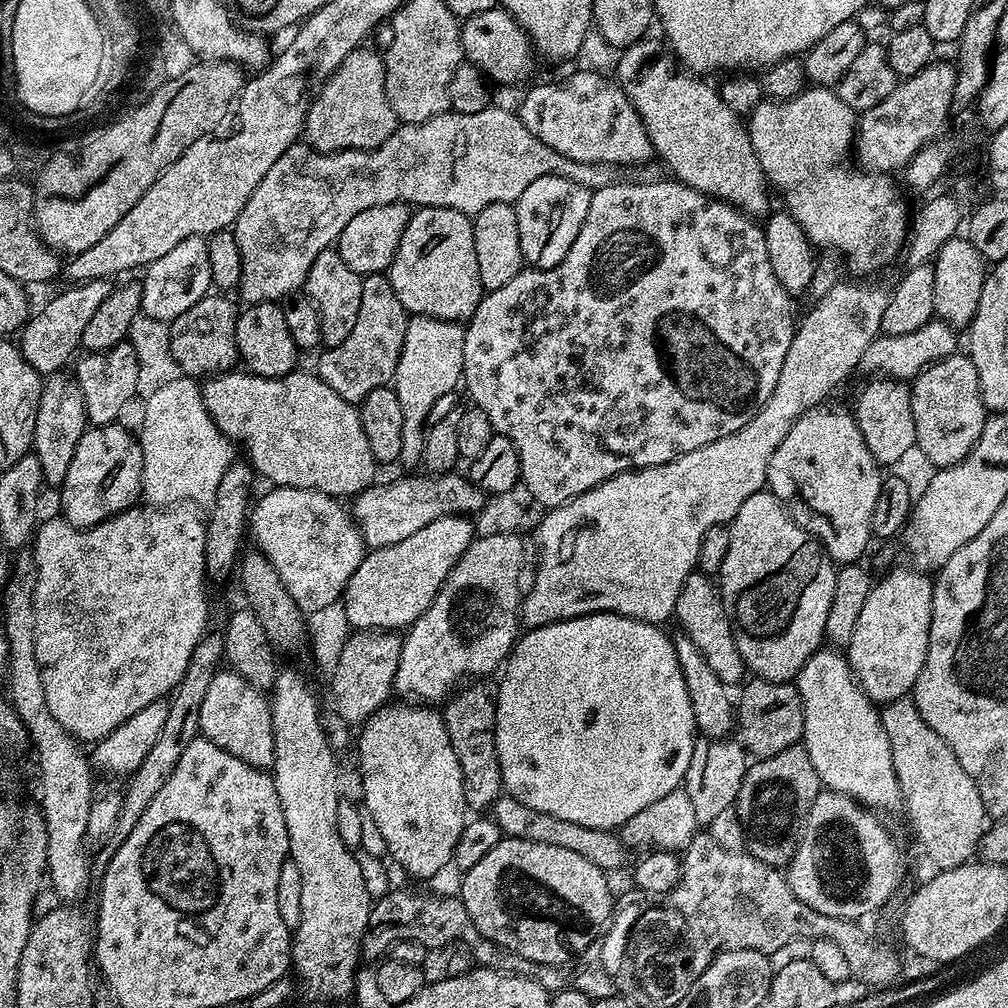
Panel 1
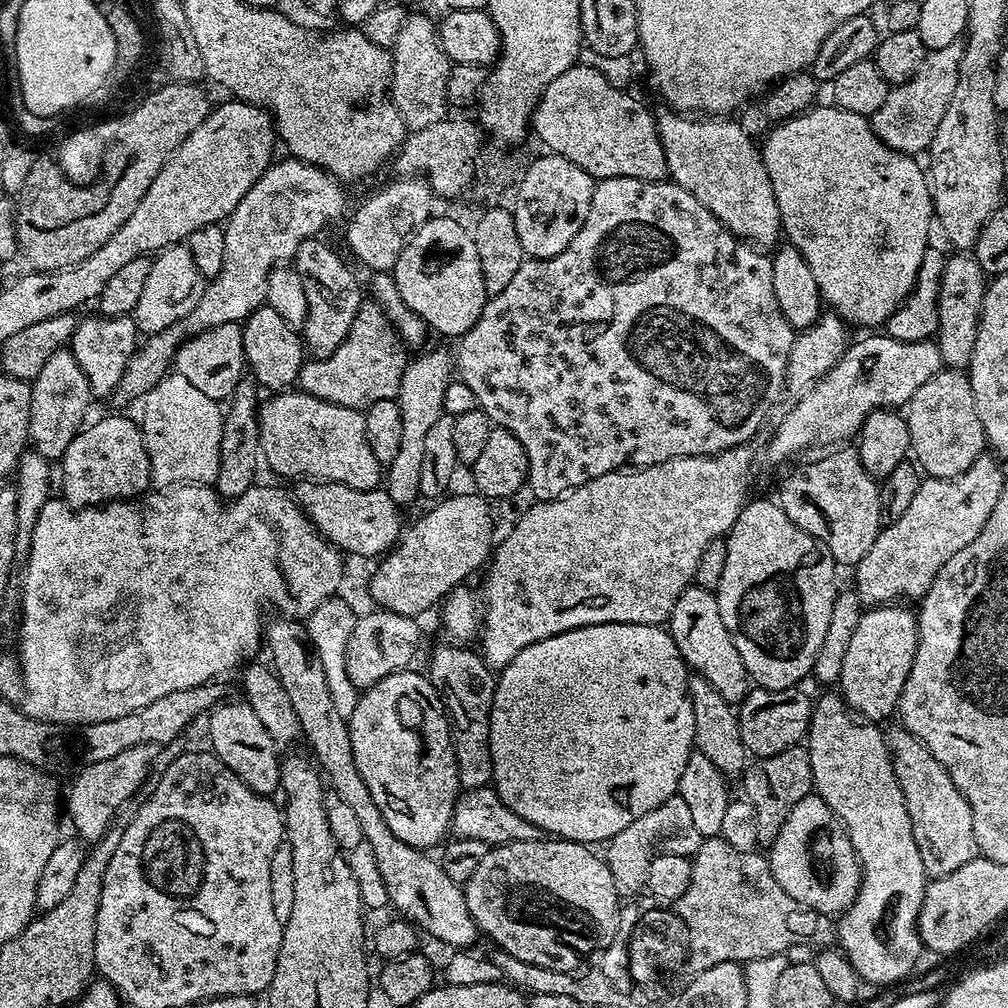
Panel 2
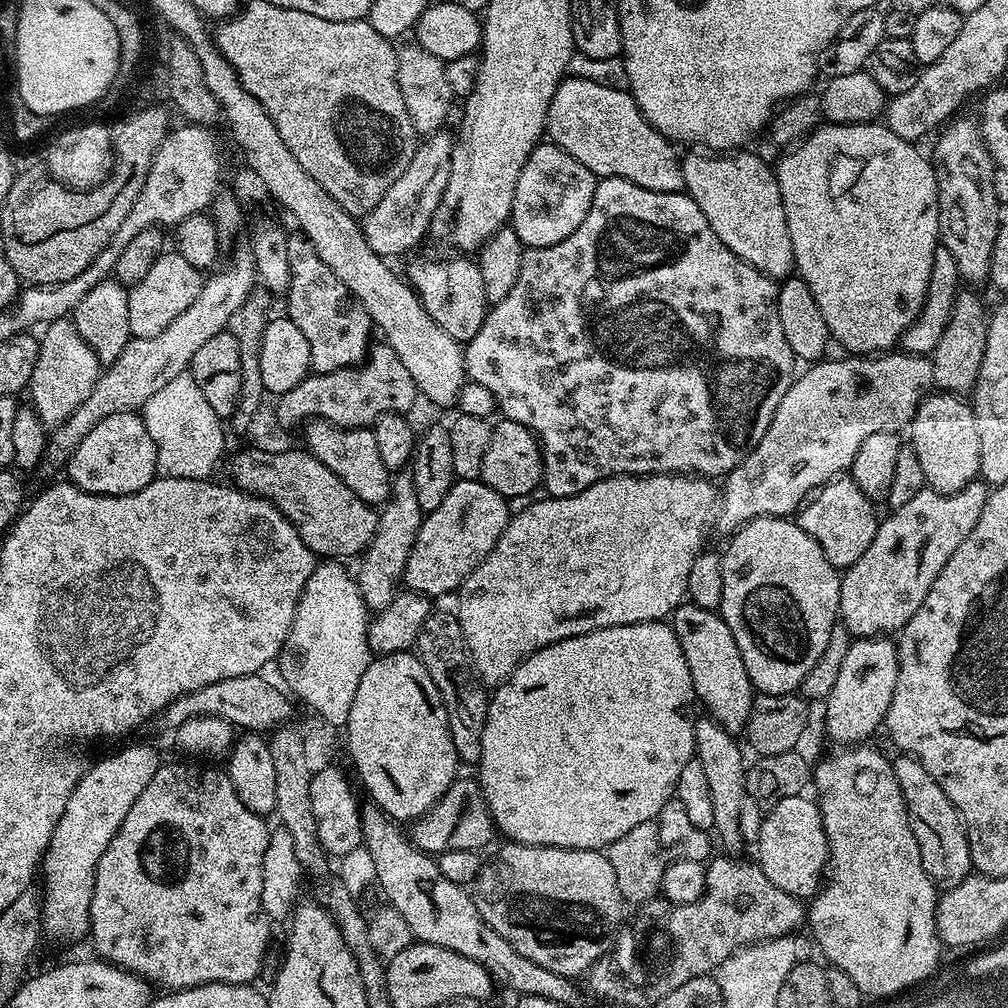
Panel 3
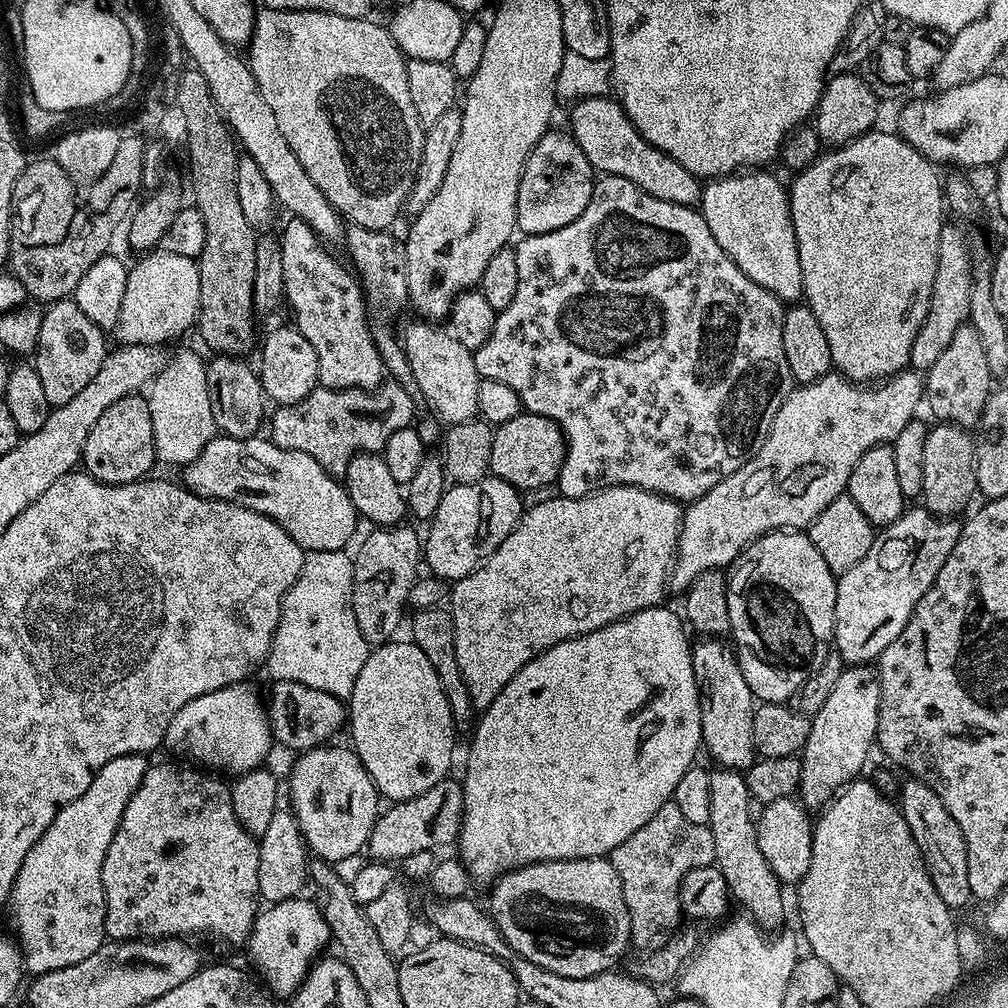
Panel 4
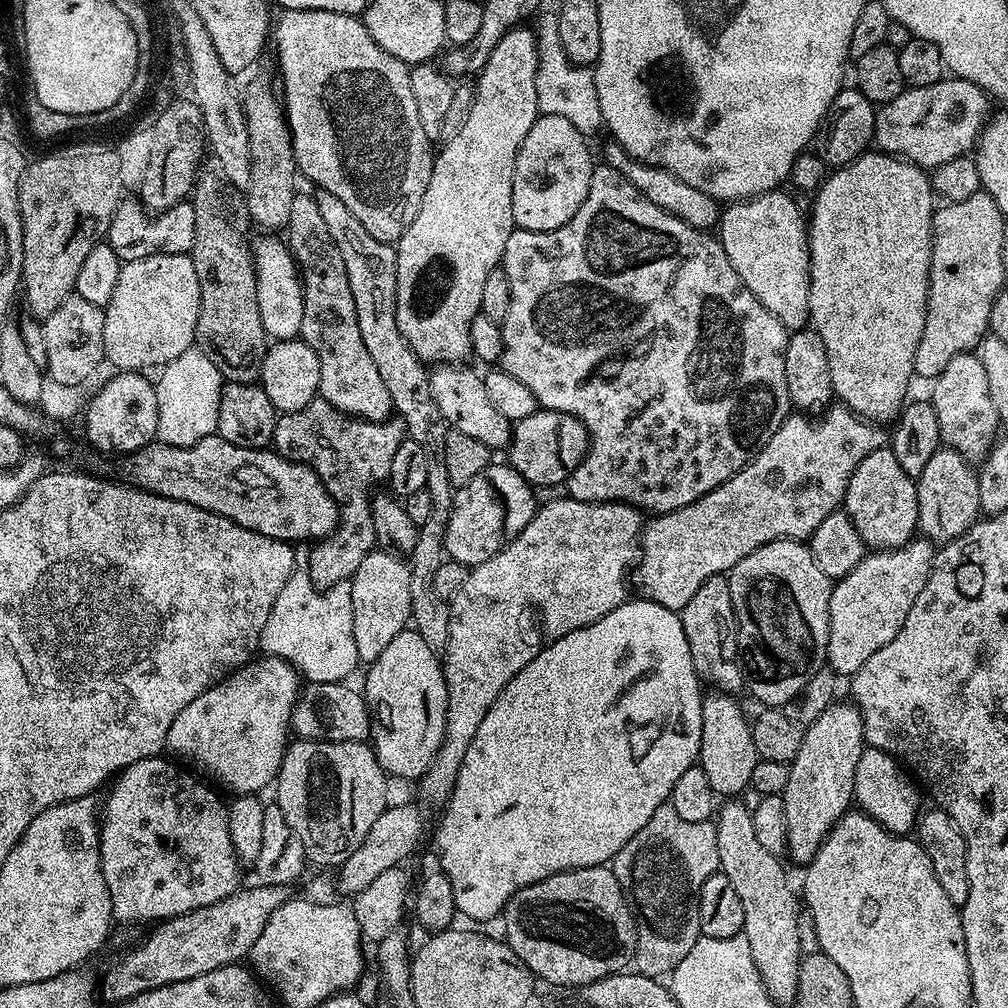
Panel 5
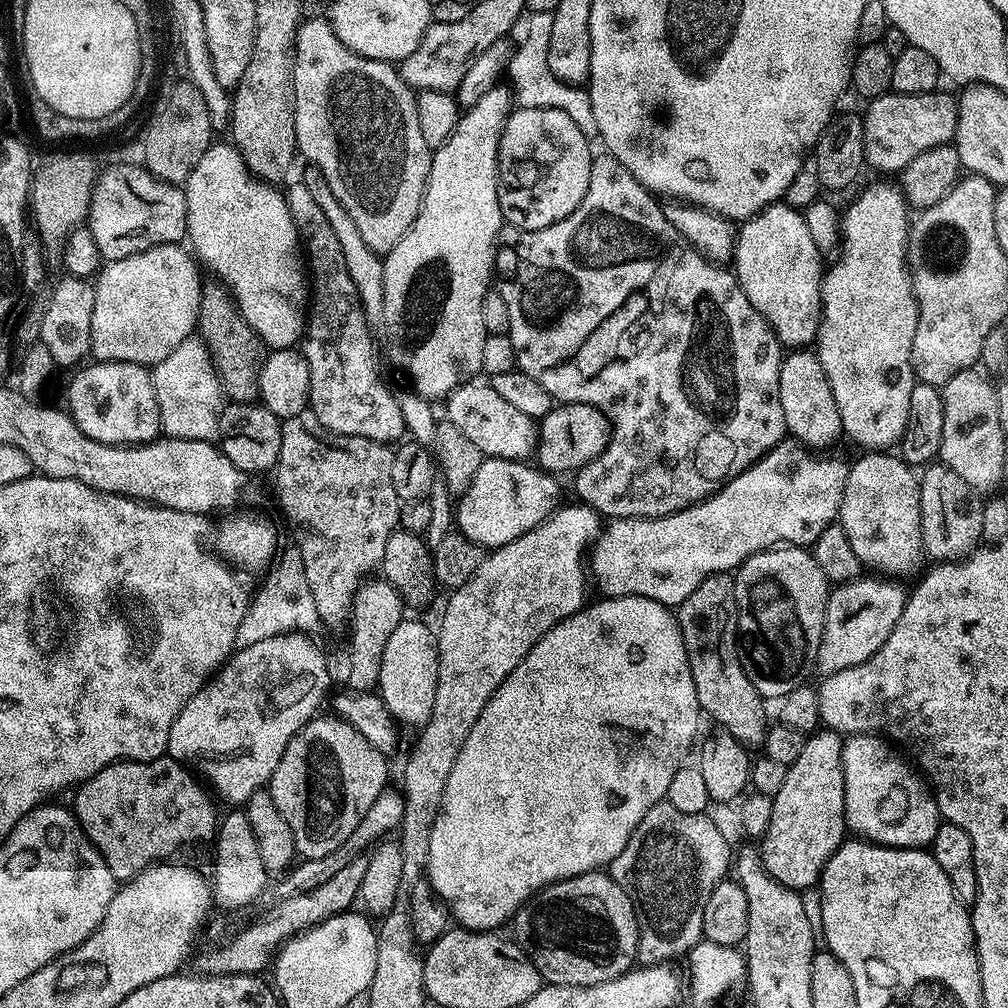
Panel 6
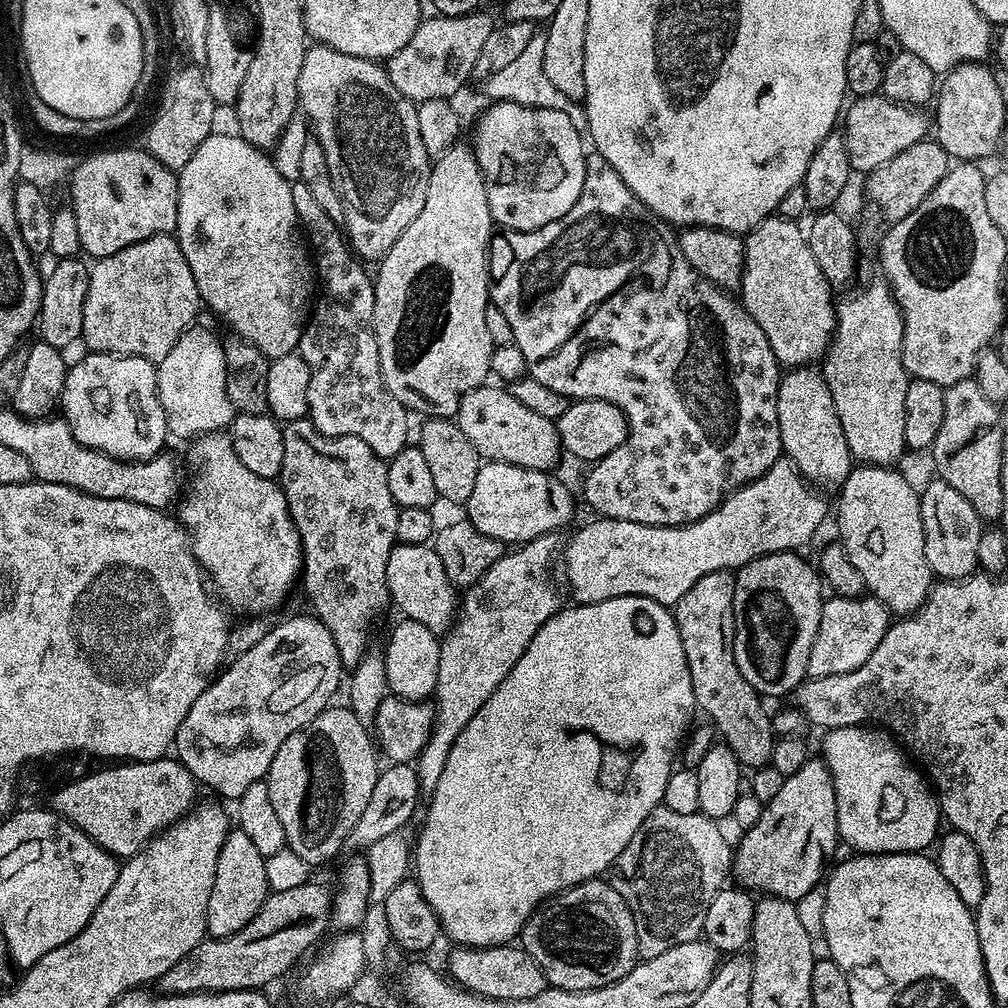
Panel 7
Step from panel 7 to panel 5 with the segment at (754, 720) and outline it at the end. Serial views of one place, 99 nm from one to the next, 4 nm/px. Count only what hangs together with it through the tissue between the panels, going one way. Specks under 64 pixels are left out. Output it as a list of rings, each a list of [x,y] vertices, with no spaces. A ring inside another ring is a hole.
[[[727,575],[712,576],[686,602],[679,613],[682,630],[686,630],[686,642],[690,642],[690,658],[694,662],[696,675],[705,685],[716,684],[719,691],[740,694],[745,691],[744,674],[738,659],[736,646],[736,615],[730,598]]]

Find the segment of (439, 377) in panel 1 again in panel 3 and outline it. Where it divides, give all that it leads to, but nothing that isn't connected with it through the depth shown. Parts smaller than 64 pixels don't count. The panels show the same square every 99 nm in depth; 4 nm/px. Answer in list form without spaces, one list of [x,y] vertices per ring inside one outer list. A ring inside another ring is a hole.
[[[401,470],[392,476],[392,489],[378,512],[376,533],[362,553],[358,583],[364,605],[369,610],[390,606],[401,591],[404,567],[410,558],[410,550],[426,513],[418,506],[418,494],[414,494],[414,478],[411,471]]]

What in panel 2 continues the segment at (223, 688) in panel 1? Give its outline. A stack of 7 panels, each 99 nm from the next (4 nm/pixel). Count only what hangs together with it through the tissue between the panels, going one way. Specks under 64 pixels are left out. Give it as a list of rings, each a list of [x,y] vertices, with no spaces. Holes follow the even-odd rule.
[[[223,702],[217,704],[207,717],[208,736],[212,739],[210,744],[211,751],[215,752],[216,757],[246,786],[251,792],[257,792],[260,796],[271,797],[272,791],[279,789],[282,784],[282,756],[274,742],[274,738],[266,732],[262,721],[254,714],[254,710],[247,702],[240,704],[230,704]],[[209,719],[209,720],[208,720]]]

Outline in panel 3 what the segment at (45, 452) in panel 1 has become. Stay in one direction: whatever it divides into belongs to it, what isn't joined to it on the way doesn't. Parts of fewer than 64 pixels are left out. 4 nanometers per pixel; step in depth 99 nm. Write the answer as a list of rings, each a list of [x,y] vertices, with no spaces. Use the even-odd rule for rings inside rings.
[[[72,319],[53,320],[43,332],[44,336],[39,337],[38,363],[26,392],[32,395],[30,402],[41,422],[48,430],[55,430],[74,414],[74,410],[78,410],[78,406],[82,406],[82,402],[86,402],[90,390],[94,390],[98,382],[102,365]]]

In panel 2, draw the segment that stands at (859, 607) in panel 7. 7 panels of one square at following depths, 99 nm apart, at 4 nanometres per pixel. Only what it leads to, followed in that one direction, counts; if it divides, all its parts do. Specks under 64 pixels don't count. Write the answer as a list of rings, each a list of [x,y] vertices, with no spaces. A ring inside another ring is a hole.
[[[985,454],[980,456],[974,462],[974,466],[970,466],[970,470],[966,470],[962,474],[958,474],[954,480],[933,480],[931,478],[921,479],[918,486],[918,494],[914,494],[914,499],[910,502],[910,507],[902,514],[902,518],[898,518],[898,522],[893,524],[885,524],[881,527],[878,538],[874,538],[874,546],[870,546],[870,550],[866,550],[866,558],[862,558],[854,566],[856,572],[856,584],[854,590],[860,595],[860,603],[864,606],[883,606],[893,602],[903,601],[903,596],[913,602],[919,601],[930,590],[930,586],[934,582],[934,578],[938,574],[938,570],[942,570],[942,566],[946,566],[946,562],[950,562],[950,558],[954,554],[958,554],[958,550],[962,550],[962,546],[970,546],[970,542],[974,542],[974,538],[978,538],[978,534],[982,534],[982,530],[986,526],[986,518],[990,518],[994,506],[998,503],[998,494],[1002,494],[1002,486],[1006,483],[1006,476],[1002,469],[1001,461],[995,455]]]

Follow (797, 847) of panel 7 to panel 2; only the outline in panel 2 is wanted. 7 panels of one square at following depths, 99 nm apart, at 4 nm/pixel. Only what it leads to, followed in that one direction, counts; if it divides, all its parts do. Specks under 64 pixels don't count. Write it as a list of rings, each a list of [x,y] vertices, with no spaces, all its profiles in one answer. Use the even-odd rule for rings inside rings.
[[[893,602],[861,611],[860,621],[846,650],[838,692],[844,697],[845,705],[868,722],[880,722],[883,716],[897,711],[910,666],[914,666],[918,646],[916,612],[900,607],[908,606]]]

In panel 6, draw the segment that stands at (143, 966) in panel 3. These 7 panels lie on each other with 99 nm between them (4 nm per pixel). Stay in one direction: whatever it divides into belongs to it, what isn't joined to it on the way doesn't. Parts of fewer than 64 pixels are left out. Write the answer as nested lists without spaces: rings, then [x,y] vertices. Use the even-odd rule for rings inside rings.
[[[167,755],[157,760],[122,760],[119,764],[106,766],[98,770],[94,778],[79,785],[74,795],[76,819],[118,882],[134,880],[141,872],[147,872],[149,868],[174,857],[172,855],[183,844],[204,844],[207,840],[209,843],[218,827],[218,811],[212,805],[213,797],[209,789],[185,765]]]

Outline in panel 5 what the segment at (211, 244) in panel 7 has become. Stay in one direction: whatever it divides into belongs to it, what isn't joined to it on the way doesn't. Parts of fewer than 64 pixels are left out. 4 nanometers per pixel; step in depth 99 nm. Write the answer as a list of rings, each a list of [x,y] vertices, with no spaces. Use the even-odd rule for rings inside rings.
[[[264,234],[261,237],[257,244],[251,245],[251,250],[252,261],[256,263],[258,310],[262,314],[262,326],[273,341],[297,339],[304,313],[304,285],[296,260],[283,239],[272,234]]]

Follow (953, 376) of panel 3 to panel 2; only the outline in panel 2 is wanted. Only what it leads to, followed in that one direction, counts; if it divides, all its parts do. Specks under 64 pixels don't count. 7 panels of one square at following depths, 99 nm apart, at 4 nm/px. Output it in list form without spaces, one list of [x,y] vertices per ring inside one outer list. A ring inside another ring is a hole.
[[[952,254],[944,261],[943,278],[938,298],[938,330],[934,343],[942,354],[942,362],[952,370],[967,369],[974,354],[974,342],[978,338],[980,311],[984,301],[986,274],[978,266],[975,255]]]

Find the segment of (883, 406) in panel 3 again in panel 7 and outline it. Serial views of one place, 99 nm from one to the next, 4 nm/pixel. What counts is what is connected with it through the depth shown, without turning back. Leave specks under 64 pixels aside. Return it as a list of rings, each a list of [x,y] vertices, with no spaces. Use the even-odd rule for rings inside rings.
[[[781,458],[776,461],[774,467],[762,473],[757,480],[749,480],[747,484],[740,485],[736,491],[724,497],[724,501],[720,503],[718,508],[715,508],[710,514],[706,514],[701,520],[695,520],[692,524],[679,524],[671,528],[670,526],[646,526],[645,524],[626,522],[625,520],[592,518],[592,521],[585,528],[578,529],[569,538],[568,545],[565,548],[563,545],[562,548],[562,556],[564,552],[564,560],[568,563],[568,584],[572,587],[573,601],[576,604],[593,604],[594,602],[606,602],[610,598],[618,598],[619,596],[641,596],[642,598],[650,598],[654,602],[665,606],[674,606],[680,601],[682,594],[686,594],[686,590],[690,590],[690,586],[694,586],[694,582],[698,582],[698,578],[702,578],[702,574],[739,570],[758,556],[769,556],[775,552],[800,550],[800,547],[819,530],[820,523],[823,522],[824,515],[828,512],[828,508],[824,505],[824,500],[819,494],[821,495],[815,487],[810,486],[808,481],[801,476],[795,464]]]

